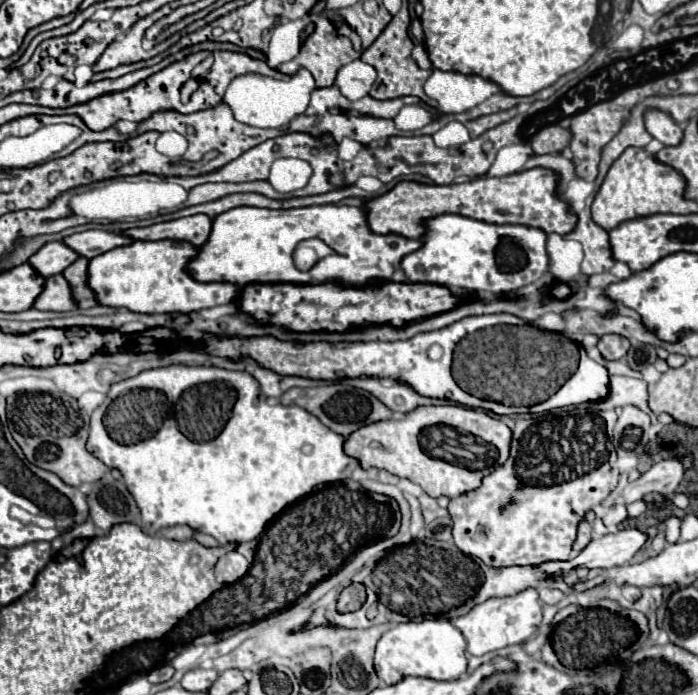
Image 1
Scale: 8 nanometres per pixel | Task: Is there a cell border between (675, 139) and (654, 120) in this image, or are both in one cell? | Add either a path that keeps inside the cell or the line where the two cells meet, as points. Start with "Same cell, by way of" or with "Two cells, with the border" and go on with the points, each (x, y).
Same cell, by way of (665, 140)

